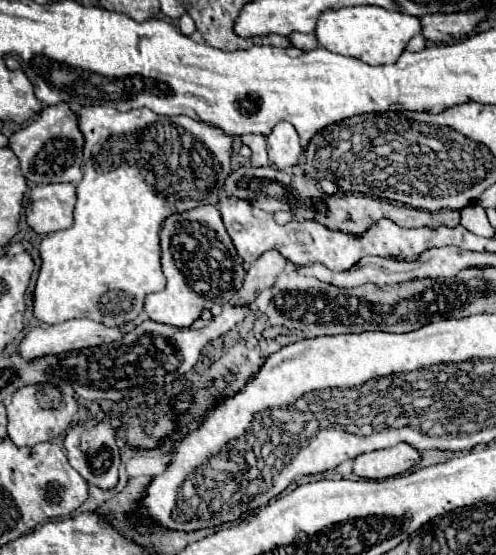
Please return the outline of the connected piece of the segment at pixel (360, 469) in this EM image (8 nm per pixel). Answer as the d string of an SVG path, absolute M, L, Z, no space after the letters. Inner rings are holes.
M399 443L389 449L377 449L359 455L353 461L353 473L365 479L387 479L409 471L419 461L421 461L421 453L415 447L407 443Z

